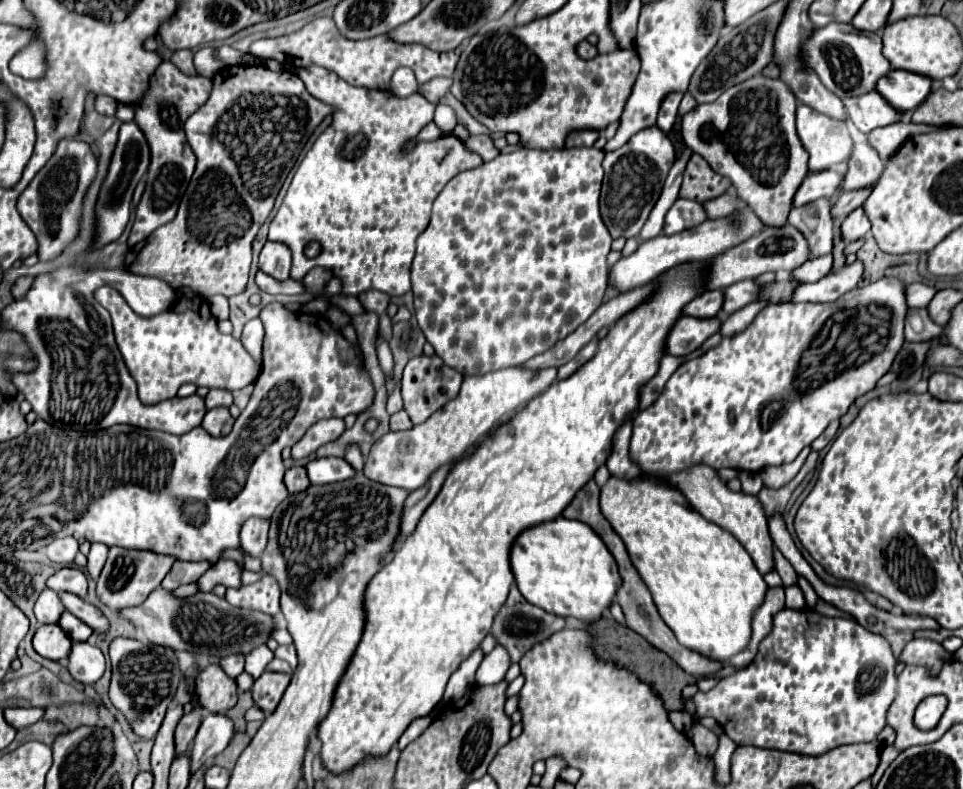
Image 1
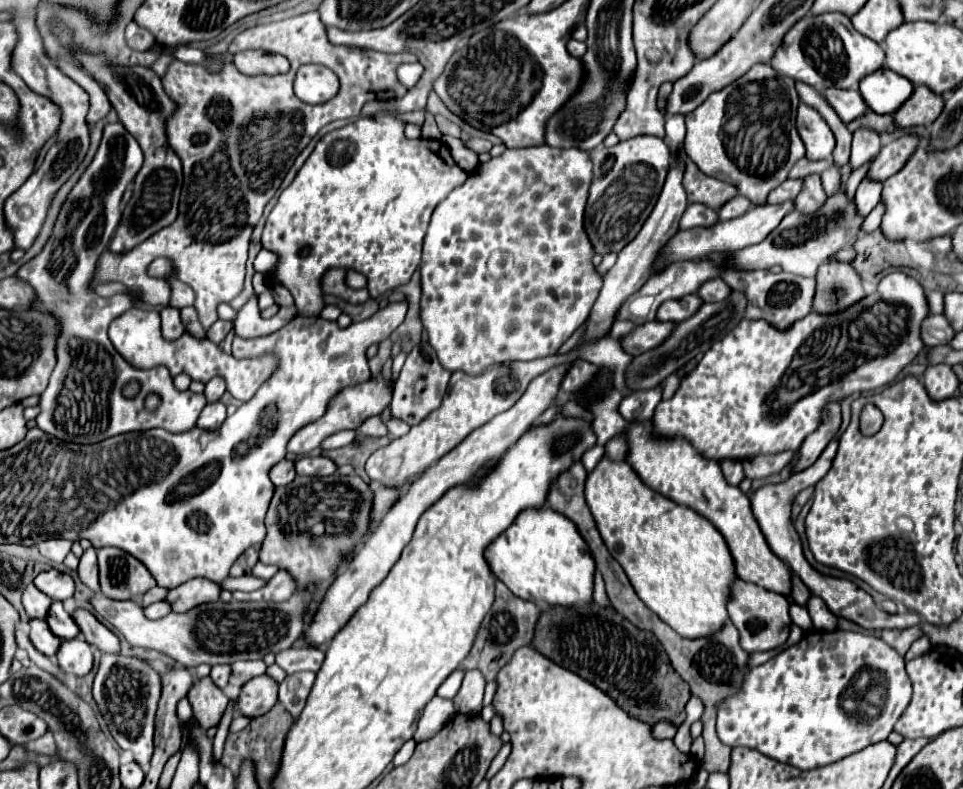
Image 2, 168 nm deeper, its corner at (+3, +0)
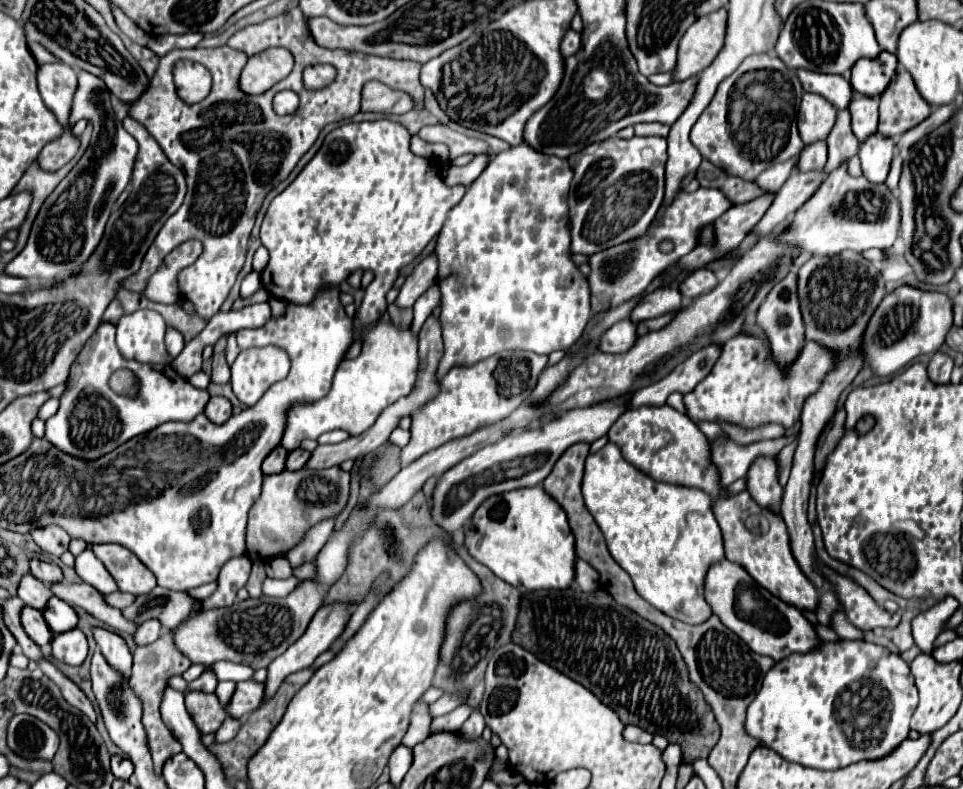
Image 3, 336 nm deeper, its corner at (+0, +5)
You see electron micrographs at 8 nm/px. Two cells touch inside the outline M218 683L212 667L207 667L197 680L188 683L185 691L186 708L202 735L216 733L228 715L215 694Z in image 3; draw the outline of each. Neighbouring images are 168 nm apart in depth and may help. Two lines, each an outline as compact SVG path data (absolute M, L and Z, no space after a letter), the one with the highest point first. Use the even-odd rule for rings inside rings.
M207 667L197 680L188 683L187 691L200 690L201 692L215 693L218 683L218 678L212 670L212 667Z
M185 691L185 704L202 735L216 733L228 715L227 709L219 702L215 693Z

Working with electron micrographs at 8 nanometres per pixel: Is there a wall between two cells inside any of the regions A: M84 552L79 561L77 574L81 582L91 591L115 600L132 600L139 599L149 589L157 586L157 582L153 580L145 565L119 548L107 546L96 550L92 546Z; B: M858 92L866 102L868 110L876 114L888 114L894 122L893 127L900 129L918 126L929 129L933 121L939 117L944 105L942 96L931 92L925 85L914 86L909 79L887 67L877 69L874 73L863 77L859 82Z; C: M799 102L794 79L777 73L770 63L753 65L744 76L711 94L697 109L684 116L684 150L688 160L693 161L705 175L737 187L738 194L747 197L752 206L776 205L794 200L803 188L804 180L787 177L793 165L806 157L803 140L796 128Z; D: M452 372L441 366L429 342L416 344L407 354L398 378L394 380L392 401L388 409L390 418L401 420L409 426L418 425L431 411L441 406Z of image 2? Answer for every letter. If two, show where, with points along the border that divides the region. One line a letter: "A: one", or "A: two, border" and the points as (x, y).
A: two, border (96, 550), (97, 571), (100, 592)
B: two, border (914, 86), (908, 98), (891, 116)
C: two, border (787, 179), (783, 180), (767, 195), (765, 203)
D: one

